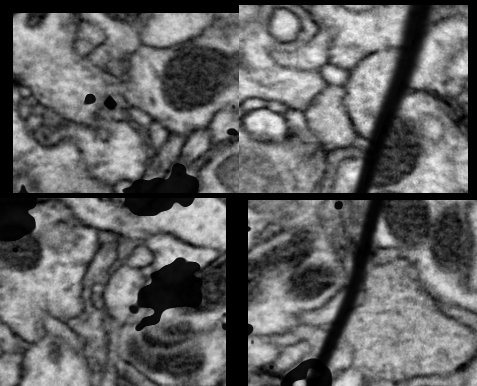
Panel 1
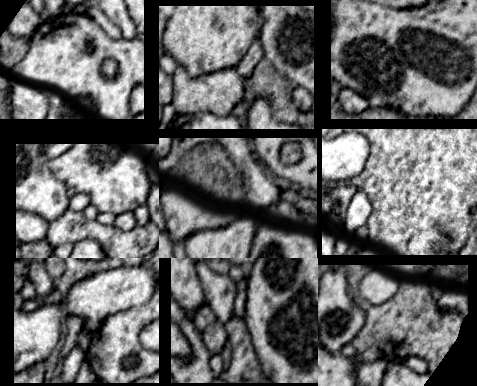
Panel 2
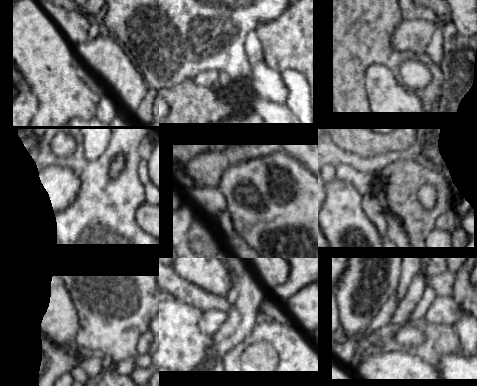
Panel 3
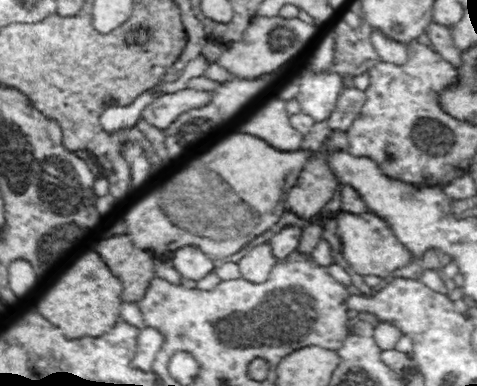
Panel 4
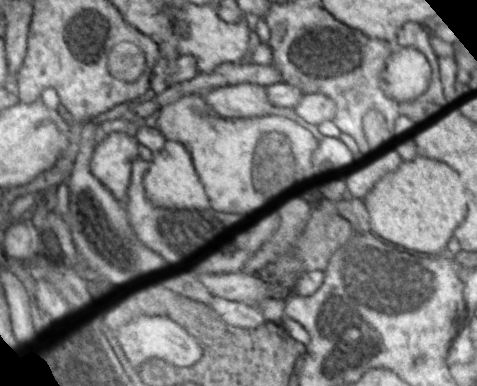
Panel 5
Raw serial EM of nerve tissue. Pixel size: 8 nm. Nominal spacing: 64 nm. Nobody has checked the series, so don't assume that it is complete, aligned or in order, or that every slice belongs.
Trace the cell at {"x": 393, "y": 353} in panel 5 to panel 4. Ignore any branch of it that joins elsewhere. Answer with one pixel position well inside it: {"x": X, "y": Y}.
{"x": 53, "y": 223}

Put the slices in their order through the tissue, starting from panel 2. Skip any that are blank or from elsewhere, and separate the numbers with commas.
2, 4, 1, 3, 5

